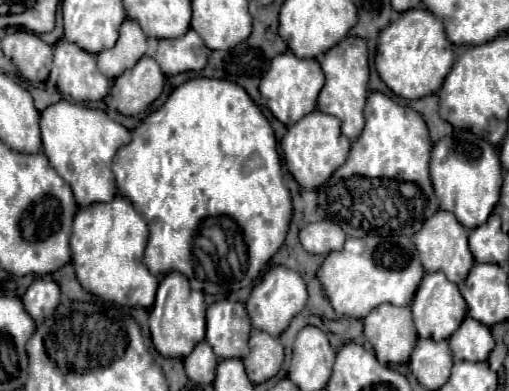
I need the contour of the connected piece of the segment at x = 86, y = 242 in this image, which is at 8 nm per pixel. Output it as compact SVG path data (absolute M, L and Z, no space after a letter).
M123 196L81 208L73 220L71 264L83 290L119 306L151 308L159 280L143 264L147 234L147 222Z

